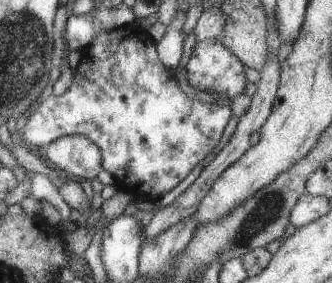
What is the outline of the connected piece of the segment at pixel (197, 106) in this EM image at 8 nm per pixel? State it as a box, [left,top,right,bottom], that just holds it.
[17,25,231,202]

